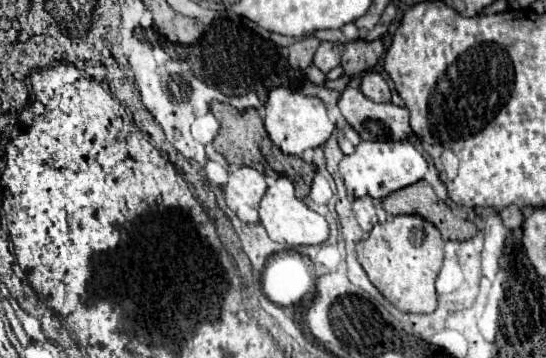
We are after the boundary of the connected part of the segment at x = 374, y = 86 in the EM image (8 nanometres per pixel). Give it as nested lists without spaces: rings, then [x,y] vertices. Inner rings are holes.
[[[366,72],[362,78],[362,84],[360,84],[360,90],[372,102],[388,102],[390,100],[390,88],[378,72]]]

